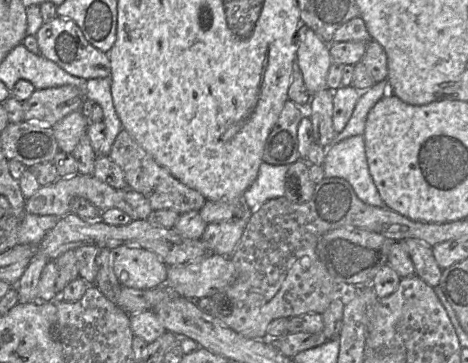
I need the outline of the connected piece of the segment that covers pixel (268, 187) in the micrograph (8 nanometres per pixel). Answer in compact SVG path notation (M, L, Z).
M263 161L257 178L242 195L243 204L255 210L270 199L284 196L288 166L289 164L272 165Z

